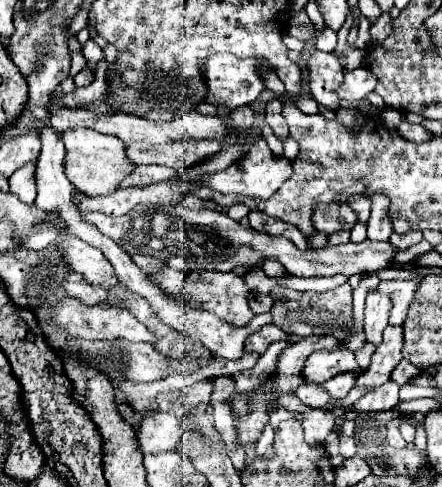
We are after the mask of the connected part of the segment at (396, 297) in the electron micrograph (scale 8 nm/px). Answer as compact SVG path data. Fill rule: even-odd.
M418 275L410 281L382 281L376 289L380 293L386 293L392 297L394 301L394 307L390 311L390 317L392 317L392 325L404 325L406 321L406 315L408 315L408 307L410 303L414 301L414 295L416 295L416 285L424 279L424 275Z

